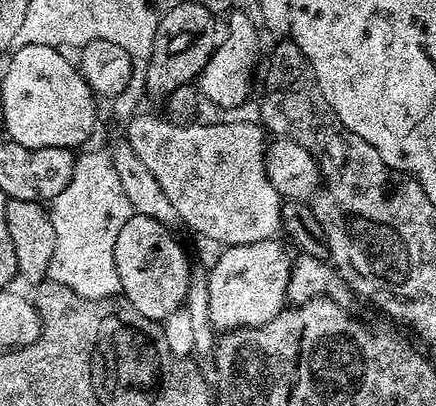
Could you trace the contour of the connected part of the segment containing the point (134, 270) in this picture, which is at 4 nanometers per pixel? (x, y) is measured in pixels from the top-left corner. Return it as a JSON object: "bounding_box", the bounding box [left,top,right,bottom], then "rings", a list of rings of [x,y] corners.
{"bounding_box":[113,215,188,323],"rings":[[[132,215],[121,227],[113,247],[122,296],[141,316],[156,323],[188,300],[187,257],[171,233],[172,230],[161,222]]]}

